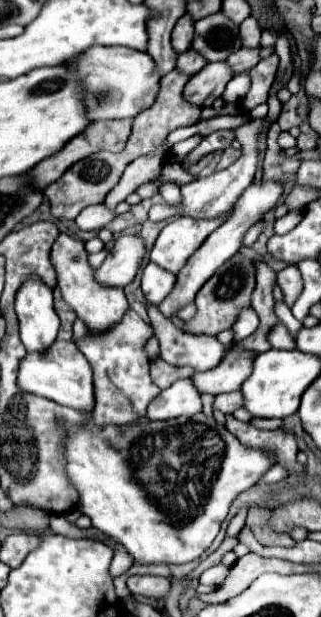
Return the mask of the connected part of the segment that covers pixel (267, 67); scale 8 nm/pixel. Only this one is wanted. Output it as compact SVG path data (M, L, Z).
M271 54L269 58L261 60L255 68L251 68L251 72L249 72L249 76L251 76L251 88L245 94L245 98L241 100L241 108L245 112L253 110L257 104L267 102L269 88L271 88L273 80L275 80L277 66L279 66L279 58L277 58L277 54Z

